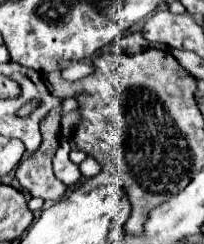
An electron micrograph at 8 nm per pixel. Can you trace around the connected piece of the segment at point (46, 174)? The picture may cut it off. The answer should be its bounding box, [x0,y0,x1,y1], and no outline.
[17,108,67,200]

